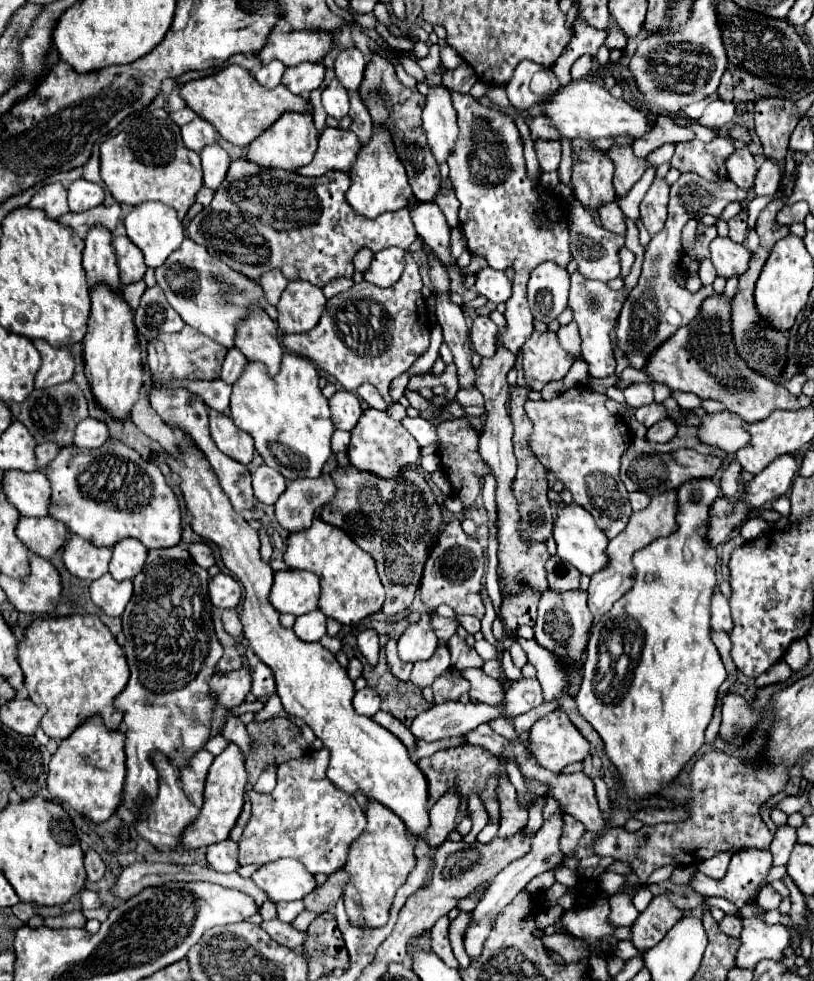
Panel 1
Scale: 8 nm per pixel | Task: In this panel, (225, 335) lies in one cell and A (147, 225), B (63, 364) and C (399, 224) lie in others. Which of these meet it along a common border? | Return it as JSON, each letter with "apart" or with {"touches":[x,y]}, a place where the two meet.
{"A":{"touches":[172,253]},"B":"apart","C":{"touches":[221,259]}}

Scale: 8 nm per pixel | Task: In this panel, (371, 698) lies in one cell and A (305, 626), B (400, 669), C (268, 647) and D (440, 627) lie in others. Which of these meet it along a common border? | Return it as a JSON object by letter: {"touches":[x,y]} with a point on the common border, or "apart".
{"A":"apart","B":"apart","C":{"touches":[355,710]},"D":"apart"}

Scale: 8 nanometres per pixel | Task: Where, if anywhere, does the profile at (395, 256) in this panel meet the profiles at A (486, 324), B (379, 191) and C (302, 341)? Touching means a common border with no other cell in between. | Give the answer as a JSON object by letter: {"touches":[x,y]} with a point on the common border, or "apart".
{"A":"apart","B":"apart","C":{"touches":[391,284]}}

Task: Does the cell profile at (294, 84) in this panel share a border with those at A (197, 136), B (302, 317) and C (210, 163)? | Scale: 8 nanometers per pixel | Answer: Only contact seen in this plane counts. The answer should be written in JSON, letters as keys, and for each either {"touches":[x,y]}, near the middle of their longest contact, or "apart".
{"A":"apart","B":"apart","C":"apart"}

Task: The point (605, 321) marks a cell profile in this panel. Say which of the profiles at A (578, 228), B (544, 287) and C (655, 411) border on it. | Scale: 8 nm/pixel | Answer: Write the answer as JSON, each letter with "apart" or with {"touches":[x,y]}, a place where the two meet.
{"A":{"touches":[589,278]},"B":{"touches":[569,290]},"C":"apart"}

